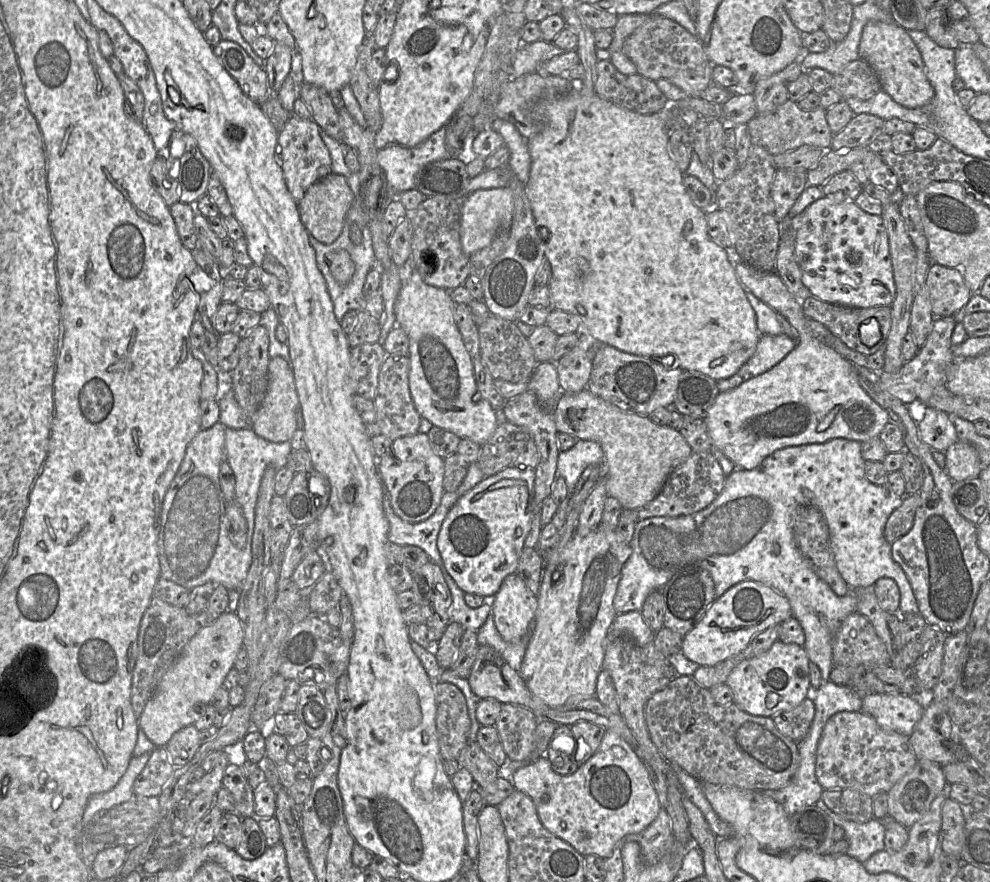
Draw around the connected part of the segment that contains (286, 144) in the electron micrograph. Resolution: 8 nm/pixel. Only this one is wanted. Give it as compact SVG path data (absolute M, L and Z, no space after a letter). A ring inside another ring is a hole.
M292 112L290 119L279 132L278 150L286 186L297 203L312 184L332 173L330 153L320 136L320 127L313 119L299 118Z

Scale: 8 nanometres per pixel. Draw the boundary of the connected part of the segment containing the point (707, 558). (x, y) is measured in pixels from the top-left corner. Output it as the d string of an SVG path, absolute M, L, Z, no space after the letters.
M834 438L825 443L789 446L776 450L752 470L735 468L726 476L719 496L704 509L678 517L650 517L638 521L631 541L632 553L624 563L613 605L617 614L641 611L647 596L665 585L681 569L697 565L706 569L714 583L715 597L742 581L760 582L772 587L789 601L792 617L800 624L805 641L803 648L809 661L816 664L823 681L829 680L832 663L832 644L842 621L857 611L854 592L836 595L811 569L795 544L795 520L798 510L812 506L824 516L836 567L851 589L872 586L880 578L892 578L900 591L898 614L919 613L918 604L909 580L891 554L891 545L884 537L884 528L891 513L900 507L904 498L885 485L871 483L865 476L865 460L858 441Z

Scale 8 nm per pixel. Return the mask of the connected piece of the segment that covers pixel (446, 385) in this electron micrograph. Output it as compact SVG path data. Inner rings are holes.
M414 268L408 281L402 285L394 305L396 326L402 328L409 338L409 389L421 418L454 433L460 439L470 439L482 446L492 436L498 423L494 409L489 401L480 396L477 388L473 358L467 352L456 325L455 308L456 303L447 290L426 284Z

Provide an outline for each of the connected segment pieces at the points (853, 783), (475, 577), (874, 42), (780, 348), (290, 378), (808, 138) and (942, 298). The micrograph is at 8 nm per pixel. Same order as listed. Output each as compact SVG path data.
M841 711L832 715L824 725L822 735L818 743L817 754L816 754L816 777L817 777L817 781L822 786L823 789L851 788L861 791L873 798L873 796L875 796L878 793L888 792L897 781L899 781L904 775L906 775L909 771L913 769L916 762L917 762L917 758L910 744L909 736L905 736L901 733L892 730L884 729L876 722L876 720L872 716L862 711L852 711L852 712Z
M508 466L495 475L484 477L448 512L438 534L437 548L446 571L464 593L494 596L505 577L517 572L518 559L531 526L534 481L535 469Z
M869 21L863 28L858 52L859 58L865 60L876 72L881 89L898 104L906 108L919 108L927 105L933 99L934 89L926 76L921 53L908 32L894 21Z
M781 333L779 335L761 335L753 356L744 363L733 376L716 380L719 392L738 387L743 382L762 374L777 365L796 346L796 342Z
M282 357L270 359L268 365L268 388L259 409L249 420L250 427L258 436L270 442L288 442L298 429L297 408L299 404L293 369Z
M788 99L772 113L757 114L748 122L747 130L753 144L764 147L773 156L792 151L803 145L828 150L834 134L827 122L826 111L827 109L822 107L806 111L799 107L798 102Z
M931 263L929 267L926 287L935 318L960 317L973 294L960 270L936 263Z

